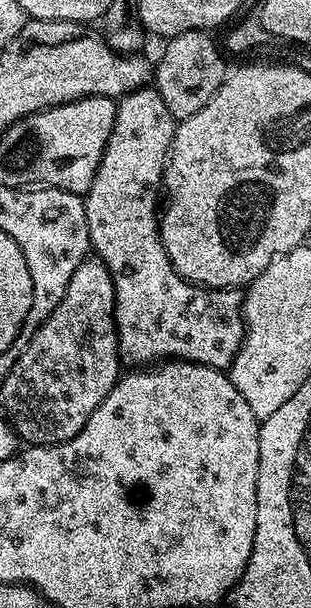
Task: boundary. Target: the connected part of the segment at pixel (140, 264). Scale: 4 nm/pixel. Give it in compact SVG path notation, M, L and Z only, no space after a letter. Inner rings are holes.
M154 88L134 90L117 99L117 103L112 136L108 136L100 168L84 201L93 253L108 268L114 285L114 326L118 330L119 359L125 365L127 362L130 368L146 368L155 360L177 360L226 370L234 362L242 347L242 339L246 337L243 291L238 288L207 290L205 286L185 282L171 264L162 243L160 191L164 186L164 171L170 157L176 120Z

